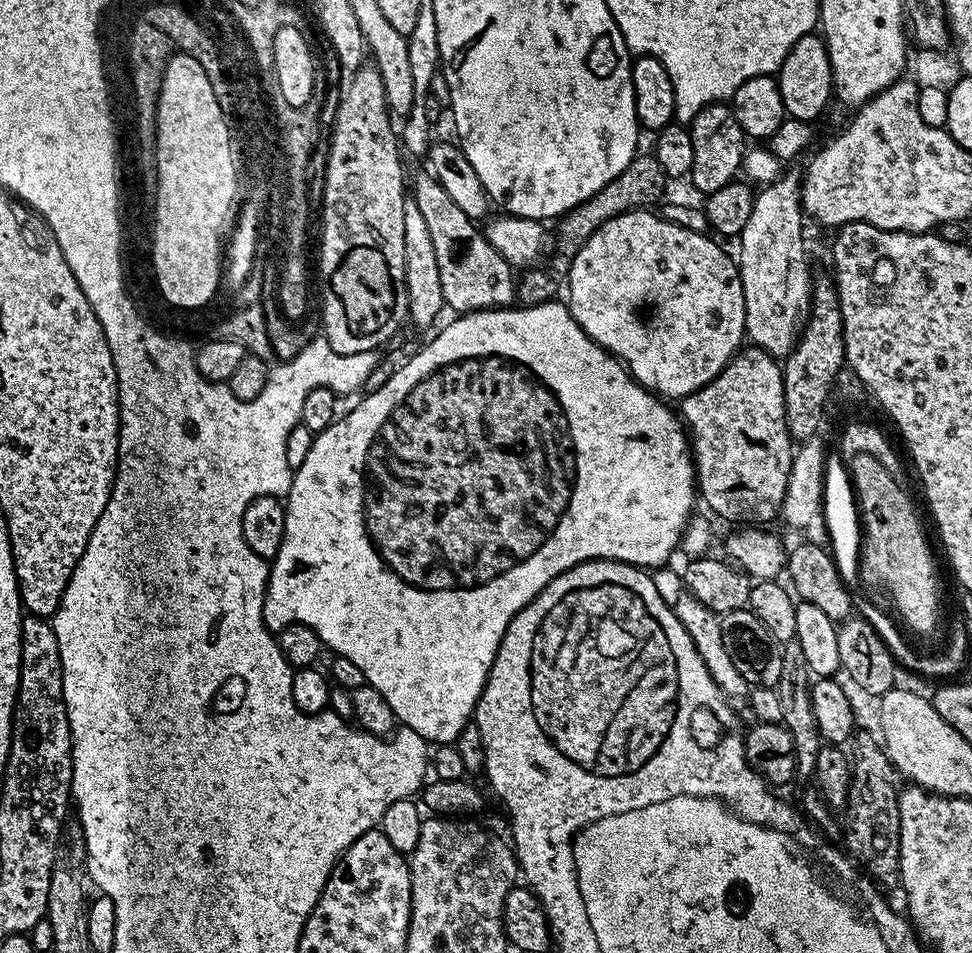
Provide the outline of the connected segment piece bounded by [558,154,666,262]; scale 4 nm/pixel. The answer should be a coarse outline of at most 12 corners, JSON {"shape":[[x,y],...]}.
{"shape":[[637,155],[590,199],[559,217],[571,262],[610,218],[647,209],[666,183],[655,156]]}

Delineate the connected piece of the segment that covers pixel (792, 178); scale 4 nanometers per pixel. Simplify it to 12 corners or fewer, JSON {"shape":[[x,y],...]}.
{"shape":[[799,171],[755,193],[738,237],[744,330],[795,348],[814,287]]}

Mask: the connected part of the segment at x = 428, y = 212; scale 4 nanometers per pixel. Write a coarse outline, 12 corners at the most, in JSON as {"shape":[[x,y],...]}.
{"shape":[[435,176],[414,199],[434,242],[445,305],[511,305],[513,269]]}

